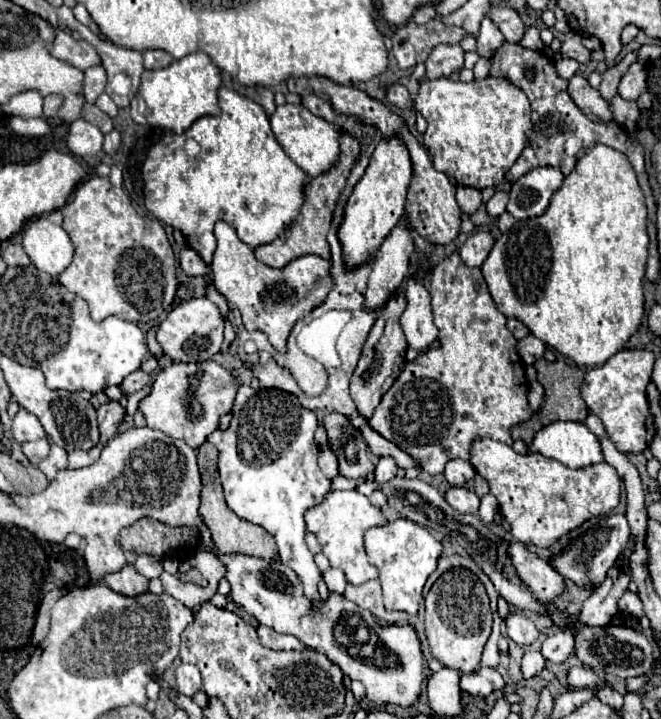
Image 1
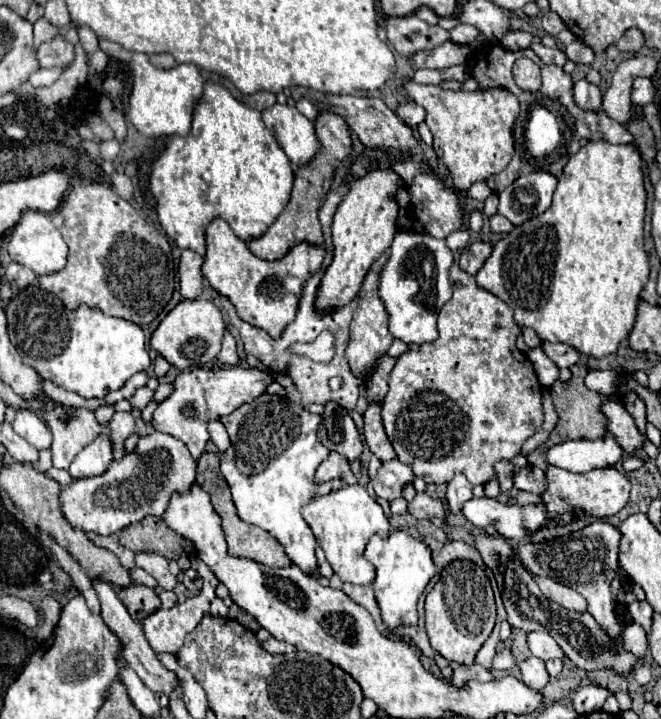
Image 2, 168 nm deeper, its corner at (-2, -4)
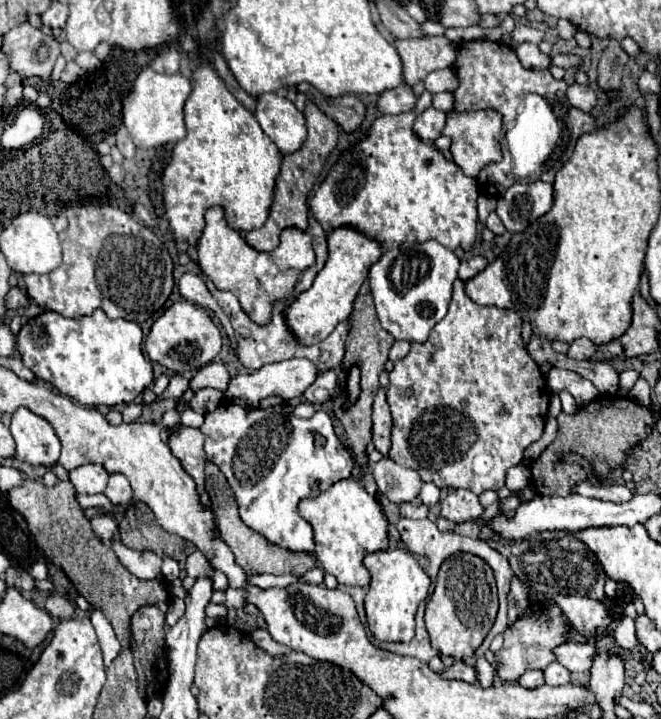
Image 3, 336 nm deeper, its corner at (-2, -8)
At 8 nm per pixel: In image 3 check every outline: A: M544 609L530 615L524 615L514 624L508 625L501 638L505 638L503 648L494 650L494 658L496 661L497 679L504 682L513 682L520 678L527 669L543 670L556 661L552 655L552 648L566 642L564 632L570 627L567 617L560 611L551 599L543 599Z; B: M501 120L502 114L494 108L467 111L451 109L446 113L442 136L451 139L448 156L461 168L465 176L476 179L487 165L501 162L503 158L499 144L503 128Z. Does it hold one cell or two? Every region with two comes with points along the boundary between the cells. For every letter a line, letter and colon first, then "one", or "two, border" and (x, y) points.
A: one
B: one

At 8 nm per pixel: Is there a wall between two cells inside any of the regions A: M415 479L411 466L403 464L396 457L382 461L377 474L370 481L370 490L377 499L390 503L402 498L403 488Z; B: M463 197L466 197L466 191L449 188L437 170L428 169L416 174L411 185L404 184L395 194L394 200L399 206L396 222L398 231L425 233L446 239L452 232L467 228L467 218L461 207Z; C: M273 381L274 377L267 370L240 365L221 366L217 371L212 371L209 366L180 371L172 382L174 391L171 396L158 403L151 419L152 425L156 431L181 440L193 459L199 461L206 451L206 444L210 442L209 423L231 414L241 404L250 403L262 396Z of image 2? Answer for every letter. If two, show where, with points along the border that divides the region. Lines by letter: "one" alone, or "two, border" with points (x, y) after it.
A: one
B: one
C: one

